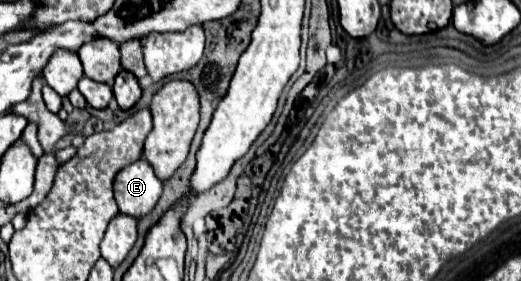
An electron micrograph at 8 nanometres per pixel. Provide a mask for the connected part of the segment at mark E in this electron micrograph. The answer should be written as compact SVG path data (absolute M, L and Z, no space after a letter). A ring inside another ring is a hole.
M140 158L124 166L114 180L114 198L120 212L140 218L148 214L162 194L162 180L154 174L154 168L146 158Z

